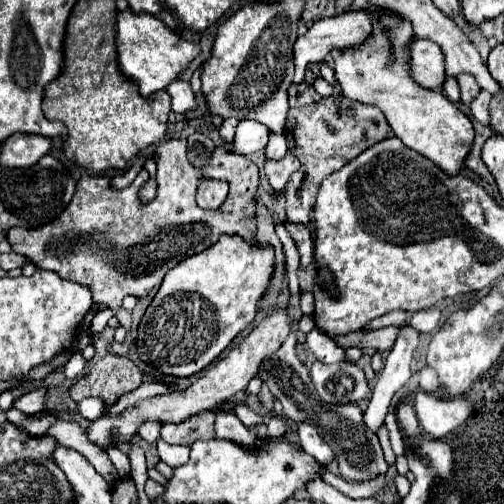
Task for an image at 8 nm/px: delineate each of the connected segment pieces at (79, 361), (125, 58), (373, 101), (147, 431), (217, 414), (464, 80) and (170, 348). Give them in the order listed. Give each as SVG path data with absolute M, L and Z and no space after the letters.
M79 352L74 353L70 360L64 366L64 375L66 379L77 377L85 368L85 359Z
M126 9L116 13L116 53L120 73L138 85L140 95L150 95L166 89L166 85L170 85L170 81L174 81L200 53L200 47L178 37L158 17L148 13L132 13Z
M366 5L374 13L374 37L358 49L344 49L332 53L334 73L342 93L358 103L382 109L394 135L416 153L428 157L434 165L450 175L458 175L474 143L472 121L446 95L424 89L410 79L406 45L412 39L412 25L402 17L394 17L374 5Z
M144 421L140 427L138 427L138 435L148 441L148 443L156 443L158 437L160 437L161 423L156 421Z
M224 409L214 411L214 431L218 439L230 437L230 441L242 441L242 445L250 445L250 441L254 441L256 437L248 427L242 425L242 421L234 413L228 413Z
M462 73L462 77L456 77L458 83L460 83L460 93L462 93L462 103L464 105L470 105L478 93L480 93L480 87L478 83L474 81L474 77L470 77L468 73Z
M222 235L210 249L198 253L198 257L188 257L182 265L176 265L166 273L156 297L148 305L140 327L138 327L138 355L144 363L152 365L164 375L190 377L210 365L230 343L244 331L256 317L258 301L270 289L274 275L274 249L272 245L248 243L238 235Z

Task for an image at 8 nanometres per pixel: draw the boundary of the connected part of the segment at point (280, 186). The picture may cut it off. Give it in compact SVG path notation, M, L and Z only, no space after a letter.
M288 151L282 161L266 161L264 171L274 191L284 191L290 175L300 169L300 161Z

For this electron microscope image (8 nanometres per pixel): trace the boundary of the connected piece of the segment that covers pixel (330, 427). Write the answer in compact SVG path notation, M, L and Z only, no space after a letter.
M292 329L288 339L284 341L284 345L272 357L262 361L262 365L258 369L258 377L270 387L272 395L278 397L280 403L284 405L284 415L296 423L304 421L318 429L322 439L334 449L340 477L344 477L346 481L360 483L360 481L370 481L378 475L386 475L388 463L384 459L380 441L378 441L376 433L372 433L368 429L368 425L362 421L362 409L354 403L330 405L330 403L320 401L320 395L310 381L308 369L294 353L294 345L296 345L296 331Z

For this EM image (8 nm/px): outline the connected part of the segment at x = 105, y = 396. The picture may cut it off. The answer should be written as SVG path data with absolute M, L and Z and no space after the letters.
M108 353L102 361L94 363L74 387L70 387L70 397L82 401L86 397L98 397L108 405L116 403L122 393L134 391L142 383L140 369L128 359Z

